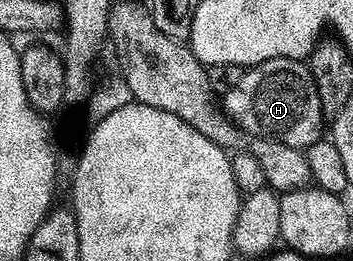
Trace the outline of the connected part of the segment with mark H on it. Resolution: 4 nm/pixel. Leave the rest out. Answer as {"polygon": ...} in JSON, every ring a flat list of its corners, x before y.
{"polygon":[[276,58,248,67,243,80,223,95,223,102,223,109,231,121,249,134,274,138,298,148,307,148,312,142,322,141,323,115,319,92,315,92,315,80,304,61]]}

